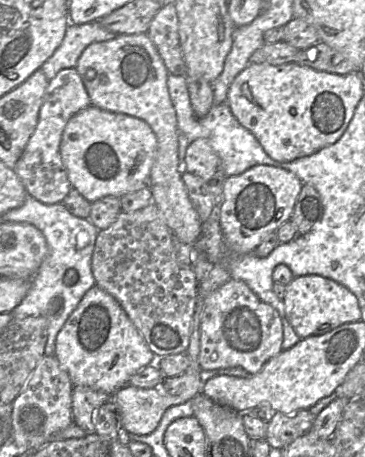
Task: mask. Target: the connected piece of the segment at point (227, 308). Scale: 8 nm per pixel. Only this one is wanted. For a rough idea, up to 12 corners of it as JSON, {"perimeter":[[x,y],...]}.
{"perimeter":[[240,280],[204,300],[198,365],[255,375],[282,351],[278,312]]}

